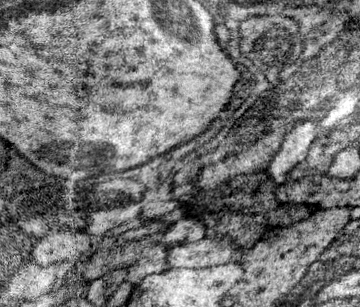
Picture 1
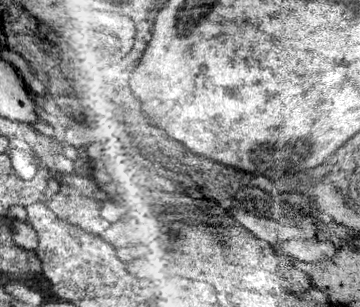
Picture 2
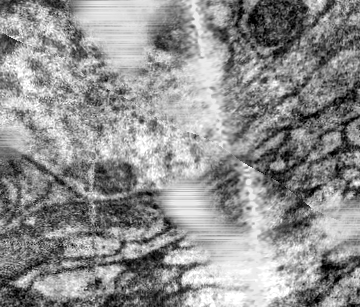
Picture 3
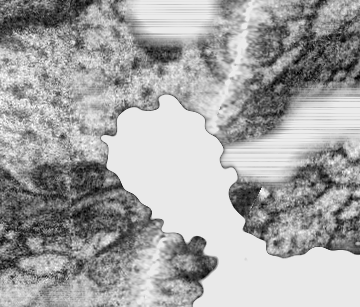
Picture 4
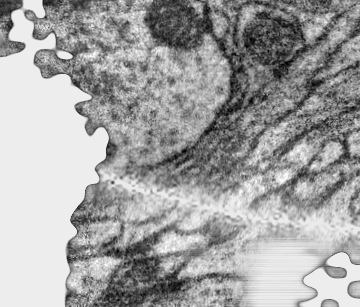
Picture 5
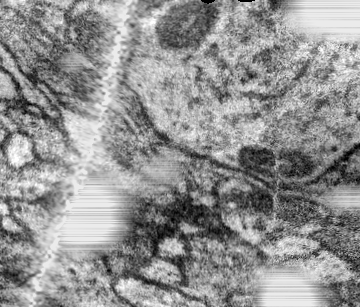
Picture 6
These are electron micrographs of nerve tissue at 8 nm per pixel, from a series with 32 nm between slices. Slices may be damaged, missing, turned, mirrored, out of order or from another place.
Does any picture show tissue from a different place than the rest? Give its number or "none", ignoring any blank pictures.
none

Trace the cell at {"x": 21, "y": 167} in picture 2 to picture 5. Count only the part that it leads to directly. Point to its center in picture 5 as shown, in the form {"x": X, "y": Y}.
{"x": 334, "y": 151}

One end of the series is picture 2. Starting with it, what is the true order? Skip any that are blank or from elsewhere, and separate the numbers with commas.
2, 4, 6, 1, 3, 5

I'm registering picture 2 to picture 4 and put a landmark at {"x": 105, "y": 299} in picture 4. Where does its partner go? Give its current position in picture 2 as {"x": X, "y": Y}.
{"x": 242, "y": 277}

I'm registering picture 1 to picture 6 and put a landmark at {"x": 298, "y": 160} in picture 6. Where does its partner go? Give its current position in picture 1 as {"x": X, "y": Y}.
{"x": 51, "y": 147}

